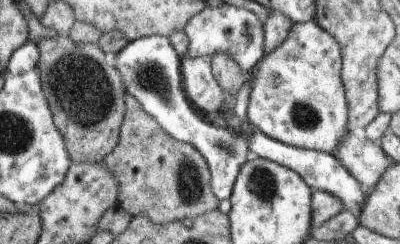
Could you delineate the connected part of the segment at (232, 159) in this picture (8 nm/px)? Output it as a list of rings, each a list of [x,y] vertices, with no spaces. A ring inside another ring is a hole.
[[[156,35],[137,38],[127,42],[114,54],[113,65],[122,79],[124,93],[135,99],[147,115],[155,118],[167,135],[197,149],[208,167],[213,195],[218,201],[228,198],[239,168],[251,156],[245,133],[233,132],[231,127],[212,122],[209,117],[193,109],[182,89],[180,58],[168,38]]]

